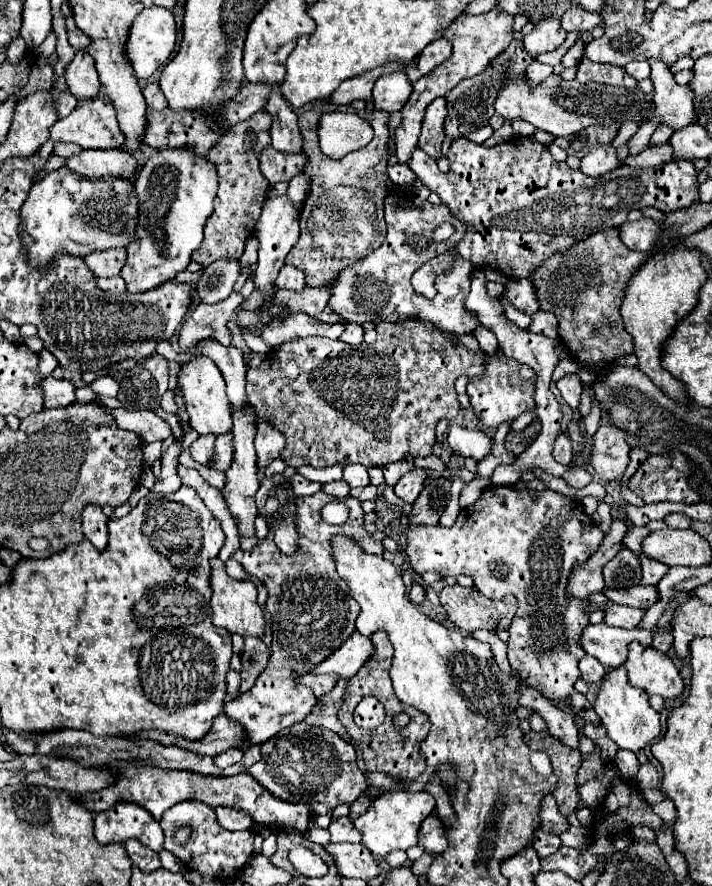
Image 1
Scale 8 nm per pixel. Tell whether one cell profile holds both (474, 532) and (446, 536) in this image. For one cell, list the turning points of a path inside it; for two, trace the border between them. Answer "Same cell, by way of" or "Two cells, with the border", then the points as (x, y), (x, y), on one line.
Same cell, by way of (460, 534)

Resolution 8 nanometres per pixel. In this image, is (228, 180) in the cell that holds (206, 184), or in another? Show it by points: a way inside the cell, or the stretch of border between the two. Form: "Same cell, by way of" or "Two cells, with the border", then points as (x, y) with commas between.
Two cells, with the border (192, 260), (192, 254), (203, 242), (205, 223), (214, 209), (214, 198), (218, 189), (218, 177), (215, 166), (206, 157)

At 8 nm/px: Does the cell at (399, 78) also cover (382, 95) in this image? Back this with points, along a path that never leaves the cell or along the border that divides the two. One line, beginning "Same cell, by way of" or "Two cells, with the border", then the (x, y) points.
Same cell, by way of (384, 95)

